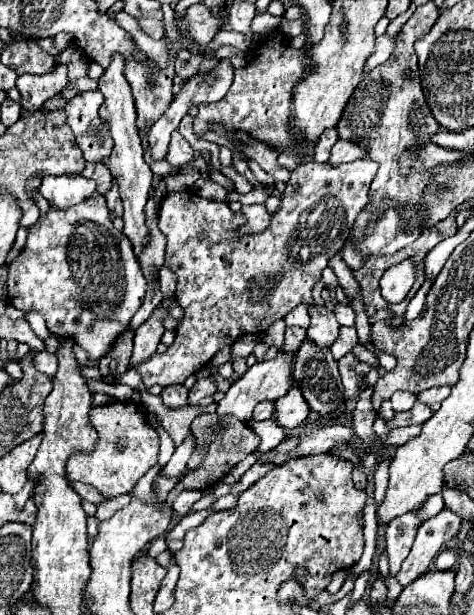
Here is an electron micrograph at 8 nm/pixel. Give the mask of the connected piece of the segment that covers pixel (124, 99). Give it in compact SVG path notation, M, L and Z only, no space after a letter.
M120 53L112 55L110 65L104 69L104 75L98 79L98 89L104 95L104 103L100 105L100 119L102 123L108 125L108 133L114 141L112 147L112 155L108 157L108 169L112 171L114 179L120 185L120 197L124 203L124 233L126 237L132 241L134 253L136 257L146 249L148 241L150 241L150 229L146 225L146 215L144 215L144 207L148 201L148 191L152 187L152 179L154 173L150 171L150 167L144 161L144 151L140 145L140 137L138 137L138 129L136 129L136 107L134 107L134 97L130 91L130 85L126 83L124 77L124 67L126 67L126 59Z

